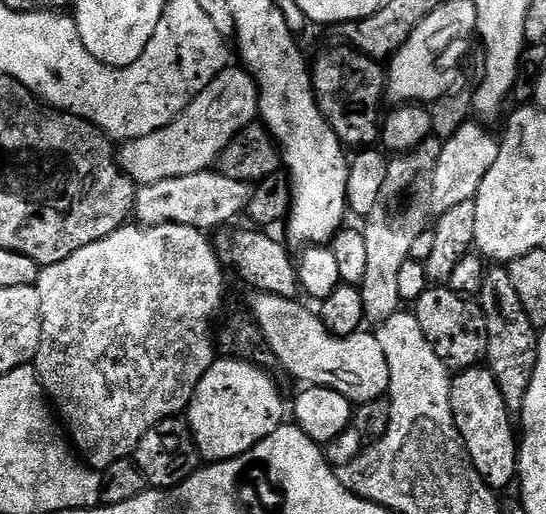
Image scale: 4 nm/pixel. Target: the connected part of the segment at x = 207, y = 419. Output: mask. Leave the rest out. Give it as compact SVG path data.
M220 358L208 367L186 409L201 461L217 464L238 458L285 423L286 404L284 408L284 400L267 374L260 364L242 359Z

